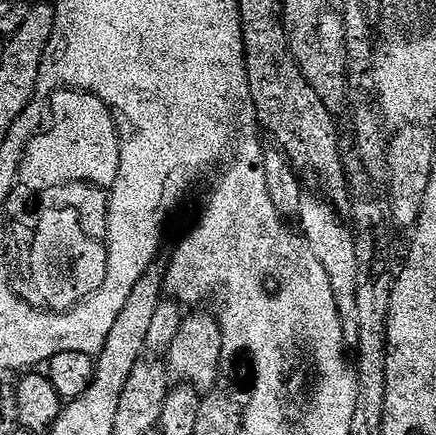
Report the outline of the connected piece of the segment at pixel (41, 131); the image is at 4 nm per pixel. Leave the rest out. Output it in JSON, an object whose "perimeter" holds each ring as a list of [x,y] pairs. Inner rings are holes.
{"perimeter":[[[58,88],[50,102],[50,118],[33,111],[30,123],[22,126],[16,149],[22,157],[19,179],[26,178],[30,190],[45,192],[55,184],[88,182],[99,188],[109,187],[118,178],[122,142],[110,107],[96,95],[83,90]]]}

